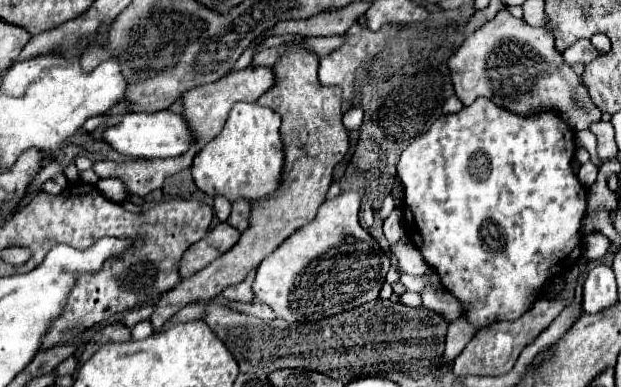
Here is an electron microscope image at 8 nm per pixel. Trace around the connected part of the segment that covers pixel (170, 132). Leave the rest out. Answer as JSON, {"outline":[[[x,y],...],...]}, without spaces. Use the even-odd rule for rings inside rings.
{"outline":[[[168,110],[146,114],[146,112],[128,112],[124,120],[106,128],[102,132],[102,140],[110,144],[116,152],[132,158],[170,158],[186,152],[192,144],[192,136],[188,126],[180,114],[172,114]]]}

